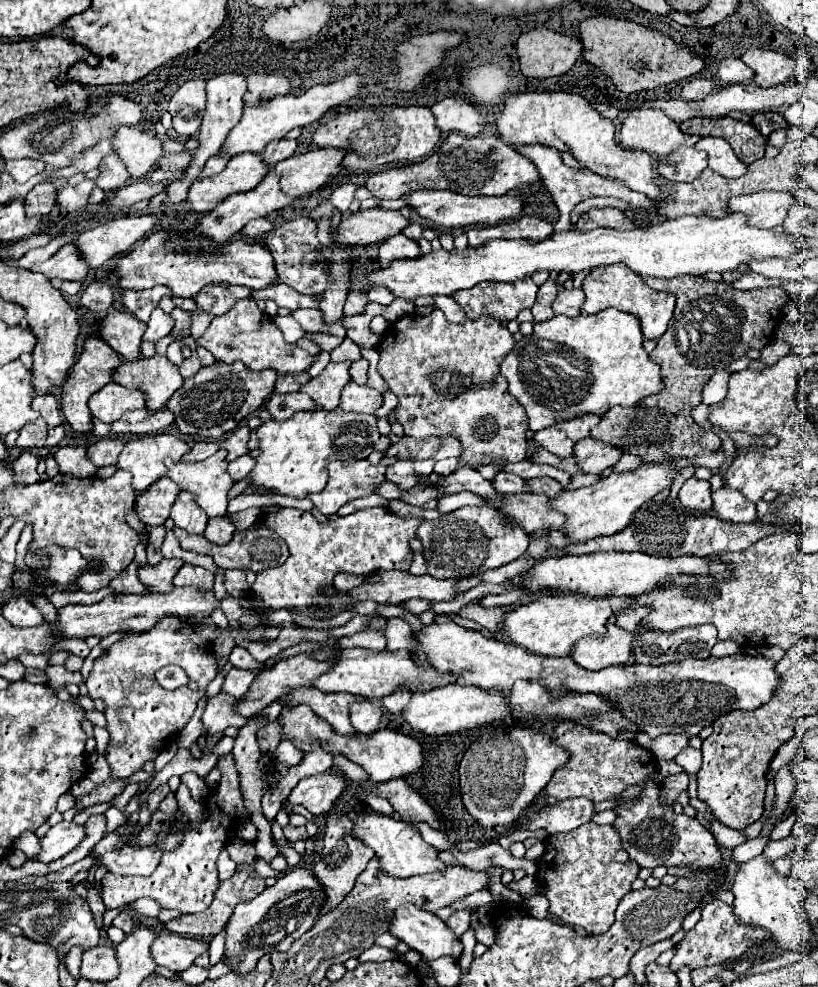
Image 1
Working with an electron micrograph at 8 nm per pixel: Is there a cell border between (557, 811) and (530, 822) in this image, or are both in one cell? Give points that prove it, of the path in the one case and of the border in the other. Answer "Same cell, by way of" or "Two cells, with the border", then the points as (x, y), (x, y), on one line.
Same cell, by way of (544, 819)

